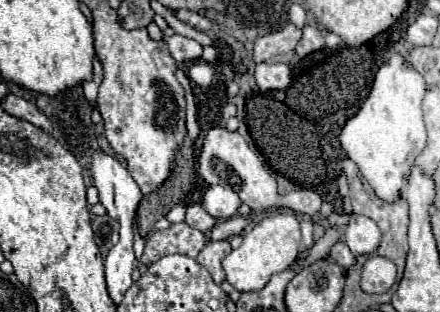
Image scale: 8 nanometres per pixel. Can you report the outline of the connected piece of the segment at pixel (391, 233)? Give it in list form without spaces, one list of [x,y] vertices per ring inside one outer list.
[[[348,157],[342,159],[342,169],[344,169],[344,175],[348,177],[348,185],[350,185],[350,199],[352,199],[352,205],[354,205],[354,213],[356,215],[366,215],[370,219],[376,221],[376,225],[380,227],[382,231],[382,243],[376,251],[376,255],[380,257],[386,257],[390,259],[392,263],[396,263],[398,267],[398,275],[402,275],[402,269],[404,269],[404,259],[406,259],[406,251],[408,251],[408,241],[406,241],[406,227],[408,227],[408,203],[404,197],[400,197],[398,201],[394,203],[386,203],[382,201],[380,197],[376,197],[374,189],[366,183],[366,179],[360,175],[360,169],[356,167],[356,163]]]

